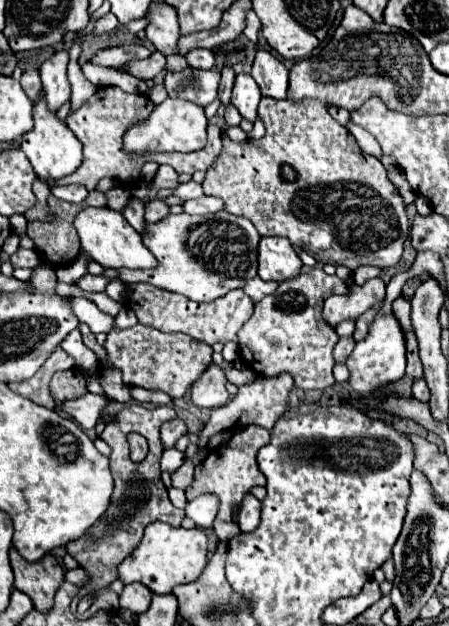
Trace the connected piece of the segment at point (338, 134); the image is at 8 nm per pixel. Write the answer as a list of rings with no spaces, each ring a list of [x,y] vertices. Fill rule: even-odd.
[[[262,97],[262,101],[260,101],[260,117],[262,117],[262,121],[266,125],[266,135],[262,139],[246,139],[242,143],[234,143],[222,129],[222,153],[220,153],[218,161],[214,161],[214,165],[206,171],[206,179],[202,183],[204,193],[212,195],[212,197],[220,197],[224,201],[224,209],[228,213],[250,219],[260,235],[288,237],[292,241],[292,245],[300,245],[318,263],[344,265],[348,269],[356,269],[358,265],[376,265],[376,267],[382,267],[382,269],[396,265],[400,261],[400,257],[402,257],[402,247],[404,247],[404,241],[408,237],[410,223],[408,223],[408,217],[406,217],[406,207],[402,203],[402,197],[396,191],[396,187],[392,185],[392,181],[388,179],[384,165],[376,157],[370,157],[370,155],[362,153],[356,139],[350,135],[350,131],[346,127],[342,127],[340,123],[336,123],[336,119],[328,113],[328,109],[320,101],[290,103],[290,101],[278,101],[278,99],[272,99],[272,97]]]

